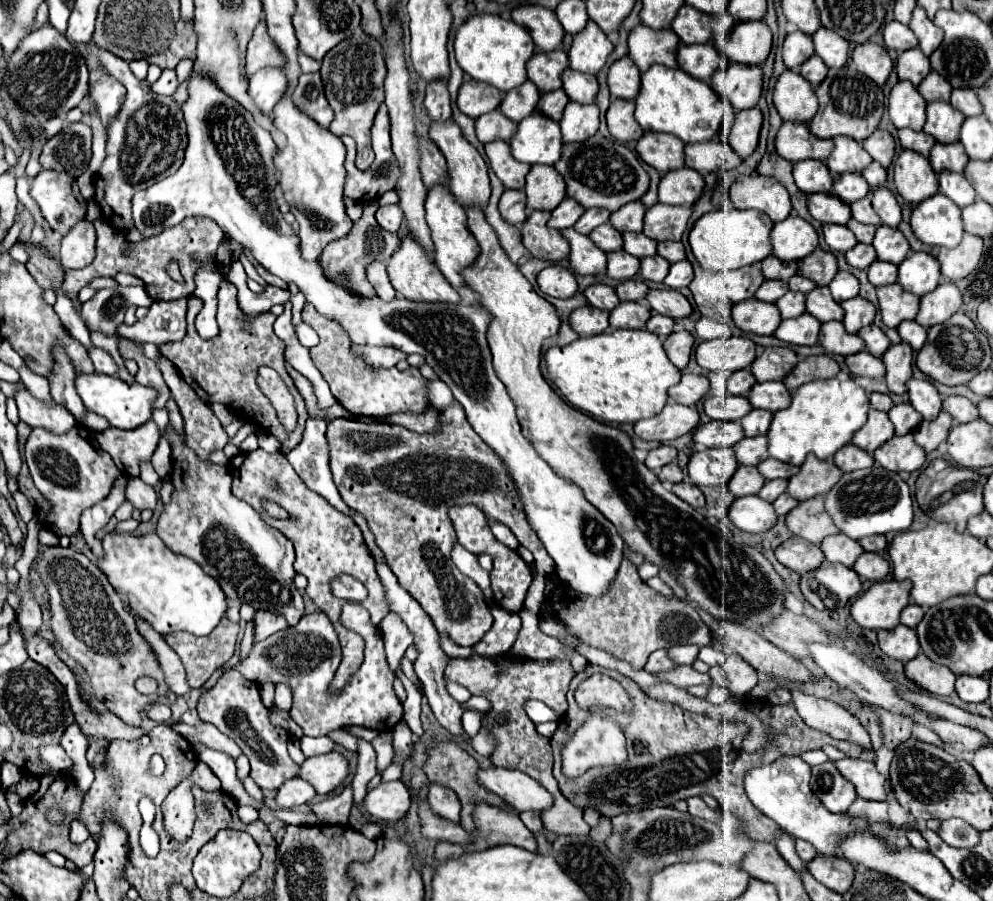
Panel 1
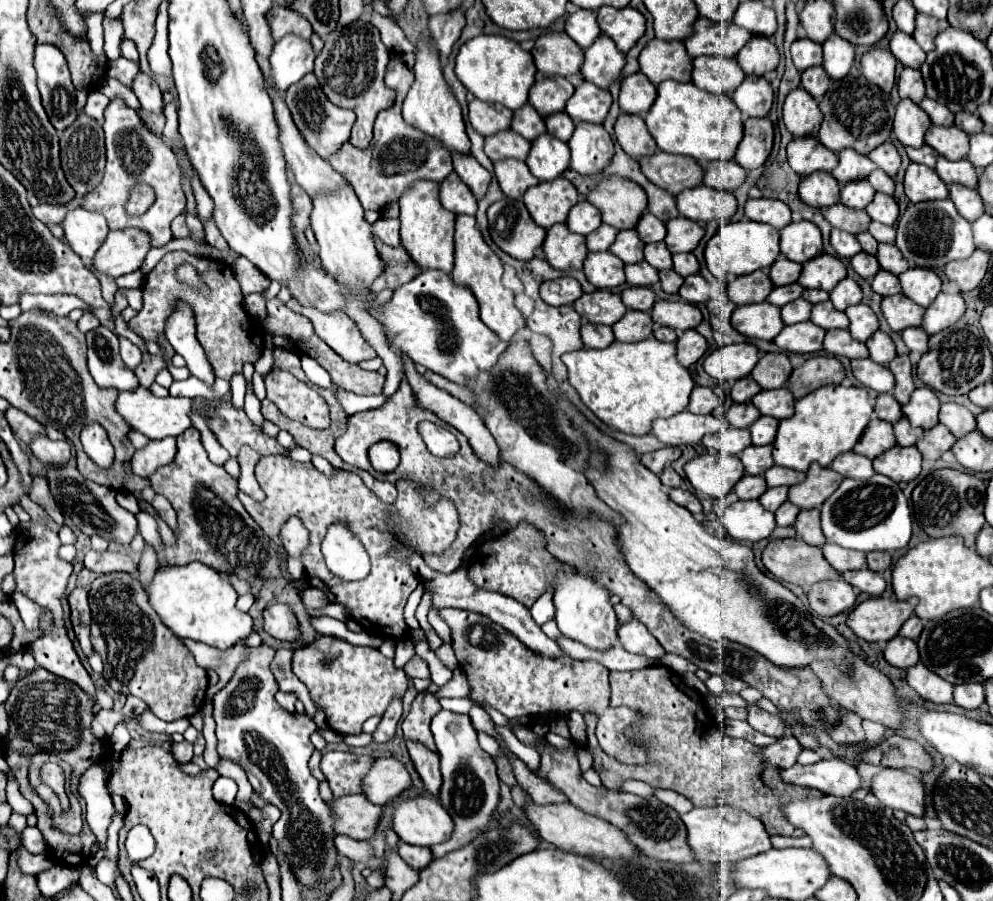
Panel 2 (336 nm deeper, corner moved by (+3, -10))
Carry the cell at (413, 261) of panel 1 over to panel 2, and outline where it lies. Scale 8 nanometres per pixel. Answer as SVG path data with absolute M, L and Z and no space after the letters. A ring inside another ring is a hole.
M414 184L408 194L400 198L400 242L408 256L420 270L442 270L446 274L454 268L454 214L440 208L438 184Z

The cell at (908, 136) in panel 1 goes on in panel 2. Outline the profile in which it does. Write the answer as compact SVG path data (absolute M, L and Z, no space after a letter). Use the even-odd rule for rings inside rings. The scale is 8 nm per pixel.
M922 146L922 148L906 148L906 154L908 154L908 158L912 160L912 162L918 162L918 164L924 164L924 166L928 166L928 168L934 168L934 164L936 164L936 150L934 148L930 148L930 146Z

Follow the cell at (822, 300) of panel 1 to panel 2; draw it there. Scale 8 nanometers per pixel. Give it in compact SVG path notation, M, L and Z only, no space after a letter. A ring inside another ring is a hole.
M820 302L820 304L814 304L810 320L812 320L816 326L824 328L824 330L832 330L832 328L848 328L848 324L850 324L848 318L846 318L846 314L840 312L840 310L836 310L836 308L832 306L832 302Z

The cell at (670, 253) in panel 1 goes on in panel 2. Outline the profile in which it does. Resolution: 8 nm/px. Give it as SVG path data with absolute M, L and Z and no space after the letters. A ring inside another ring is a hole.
M674 254L674 272L678 272L682 278L690 276L690 274L698 274L698 260L696 256L690 254Z

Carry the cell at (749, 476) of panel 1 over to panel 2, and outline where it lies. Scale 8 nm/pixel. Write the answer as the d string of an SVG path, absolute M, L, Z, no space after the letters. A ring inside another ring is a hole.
M742 476L740 482L736 482L736 496L740 500L756 500L766 492L766 480L762 476Z

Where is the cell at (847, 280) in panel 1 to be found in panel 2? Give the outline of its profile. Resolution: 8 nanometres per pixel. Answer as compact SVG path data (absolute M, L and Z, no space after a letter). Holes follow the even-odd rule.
M844 278L830 292L830 300L836 310L846 310L848 306L858 304L862 300L862 290L852 278Z

